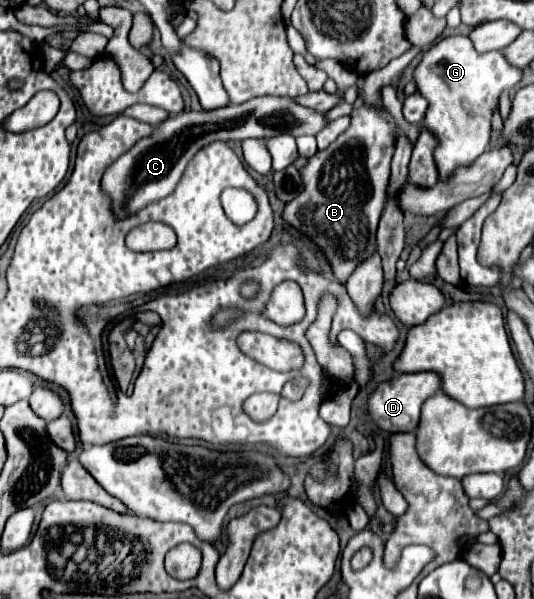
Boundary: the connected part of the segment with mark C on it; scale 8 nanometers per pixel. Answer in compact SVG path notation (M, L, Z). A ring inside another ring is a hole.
M257 96L245 104L229 104L217 110L183 110L169 116L153 128L153 132L141 138L125 156L119 156L103 174L101 188L109 196L113 216L117 220L129 218L153 202L173 194L181 176L193 160L193 156L215 140L247 140L247 138L273 138L281 134L303 136L319 134L327 126L327 116L313 108L301 106L291 96Z

